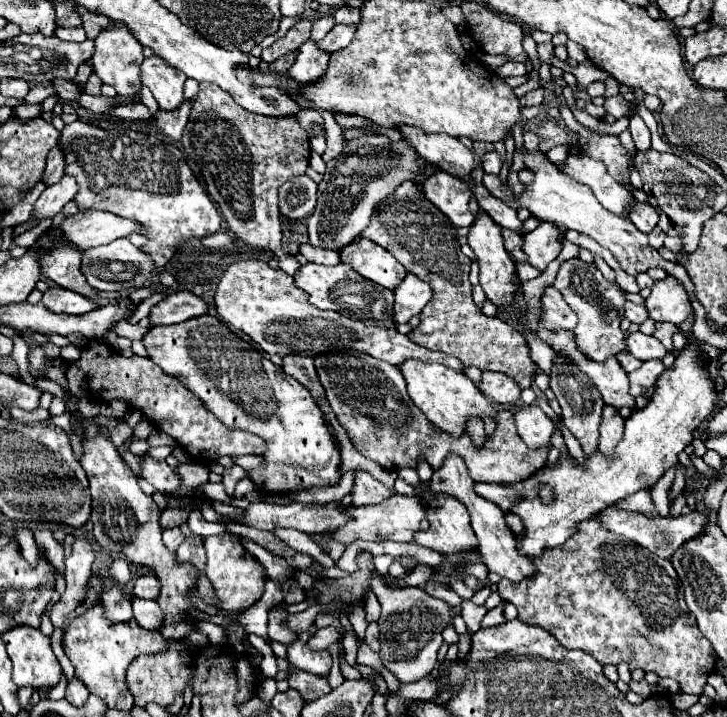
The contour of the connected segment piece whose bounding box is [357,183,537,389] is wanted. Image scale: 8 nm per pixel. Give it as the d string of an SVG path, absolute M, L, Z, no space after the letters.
M401 183L397 191L373 211L369 227L359 233L357 239L371 239L381 245L409 273L431 285L433 297L421 311L421 325L409 333L409 339L427 349L453 355L461 363L475 365L481 371L501 371L509 375L519 389L533 385L537 365L529 355L525 337L499 317L485 317L473 303L469 283L471 259L461 253L457 229L449 225L449 219L439 209L433 209L433 205L425 201L419 185Z

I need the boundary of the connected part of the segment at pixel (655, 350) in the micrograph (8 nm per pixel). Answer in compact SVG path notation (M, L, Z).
M631 333L627 337L627 349L633 357L641 361L649 359L663 359L667 355L667 349L653 337L653 335L643 335L643 333Z

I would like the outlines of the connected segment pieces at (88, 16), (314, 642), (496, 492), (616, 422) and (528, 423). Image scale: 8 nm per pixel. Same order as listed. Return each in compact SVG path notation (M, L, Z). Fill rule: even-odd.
M77 7L77 11L81 13L81 17L83 17L83 27L85 27L85 31L87 31L87 37L89 39L95 39L103 29L107 29L107 27L111 27L111 25L117 25L115 21L111 21L109 17L105 17L105 15L95 15L95 13L89 13L89 9L81 9L81 7Z
M325 627L325 629L319 629L317 635L309 639L309 647L311 649L329 649L337 639L339 639L339 631L335 627Z
M479 483L479 485L475 485L475 491L477 491L481 497L497 503L503 511L509 511L509 509L519 501L519 493L517 493L513 487L509 487L509 485Z
M611 405L603 407L603 415L601 415L601 439L599 439L599 449L605 455L611 455L617 441L621 441L623 437L623 423L625 419L619 415L619 411Z
M527 405L521 411L517 411L513 417L515 417L519 437L531 449L539 449L551 443L555 423L537 405Z

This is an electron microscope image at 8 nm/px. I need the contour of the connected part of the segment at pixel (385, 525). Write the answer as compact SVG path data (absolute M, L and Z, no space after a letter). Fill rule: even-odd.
M395 495L395 497L389 497L387 501L381 501L377 505L369 505L369 507L351 505L345 511L351 515L351 521L347 521L341 529L327 531L327 535L331 535L335 541L339 541L343 545L353 543L355 539L375 541L377 537L383 537L383 539L389 539L389 541L405 541L405 543L409 543L413 539L415 531L425 531L425 527L429 527L425 507L421 505L419 497Z

